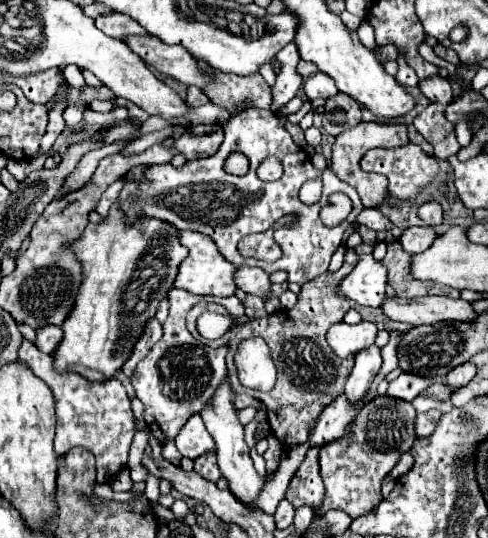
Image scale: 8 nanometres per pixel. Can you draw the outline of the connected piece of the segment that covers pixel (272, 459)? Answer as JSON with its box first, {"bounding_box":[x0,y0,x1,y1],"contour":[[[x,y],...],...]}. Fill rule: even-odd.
{"bounding_box":[264,433,282,473],"contour":[[[270,433],[268,437],[268,449],[266,449],[266,453],[264,453],[264,459],[266,459],[266,467],[268,467],[268,473],[272,473],[276,467],[278,467],[278,463],[280,463],[280,455],[282,455],[282,445],[278,443],[278,439]]]}

